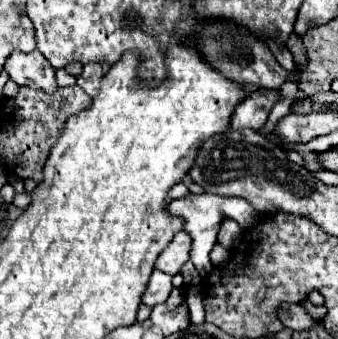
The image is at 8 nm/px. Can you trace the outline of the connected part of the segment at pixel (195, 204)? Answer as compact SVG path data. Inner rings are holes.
M208 192L196 196L196 194L188 194L184 198L178 198L178 200L170 200L168 206L166 206L168 214L170 216L176 216L176 218L182 218L184 220L184 232L188 232L188 236L192 238L192 248L190 248L190 260L194 262L196 270L206 276L212 268L212 262L208 258L212 246L216 244L216 234L218 234L218 228L222 224L224 218L232 218L236 220L242 228L252 228L254 224L258 224L258 212L246 202L246 200L240 200L240 198L222 198L222 196L212 196Z

